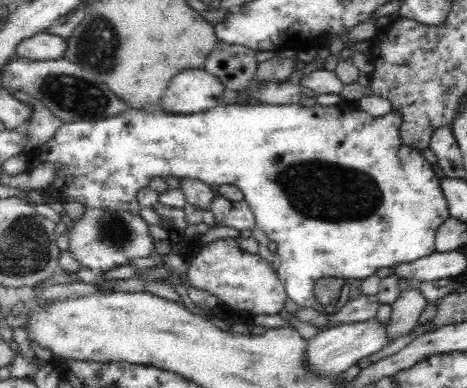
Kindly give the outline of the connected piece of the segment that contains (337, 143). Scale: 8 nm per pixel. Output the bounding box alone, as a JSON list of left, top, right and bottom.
[29,104,451,315]

